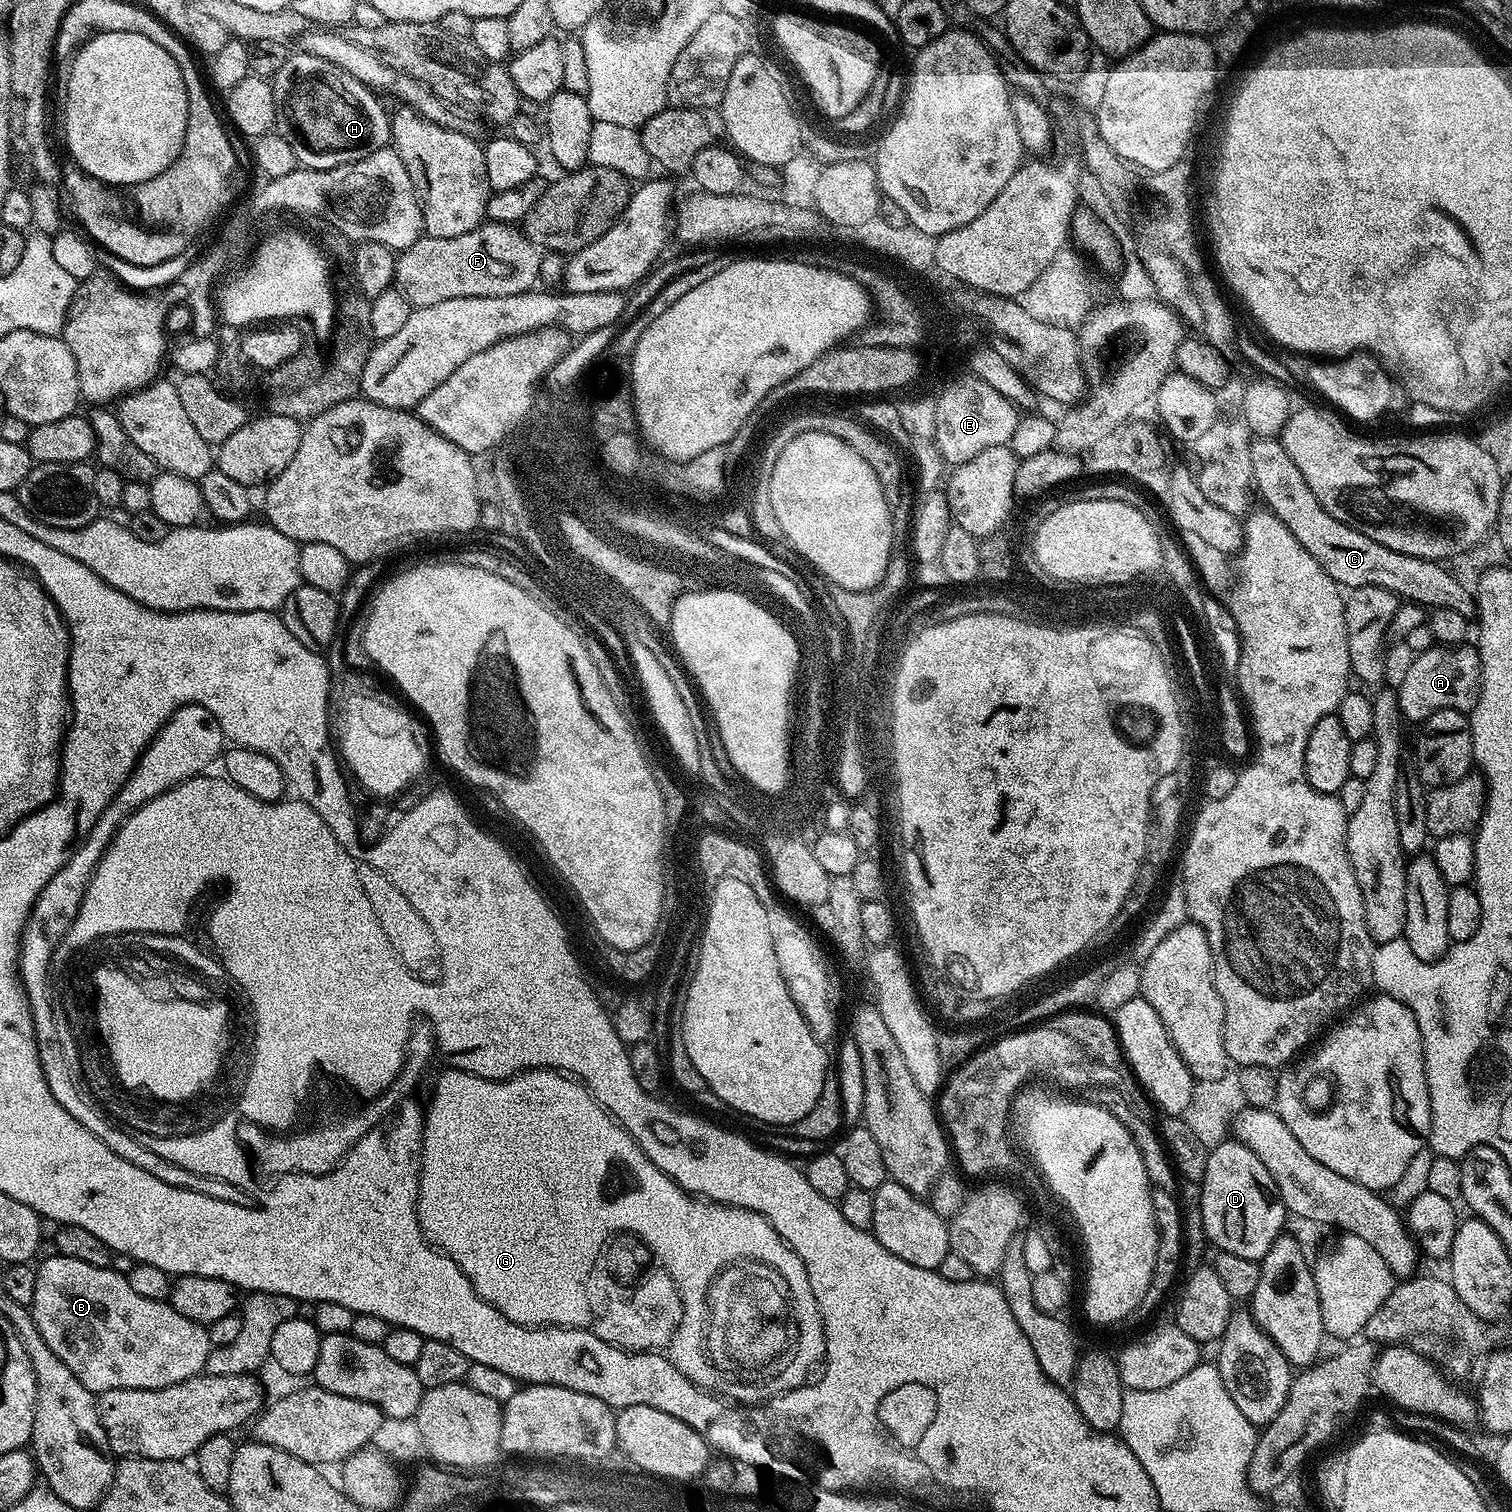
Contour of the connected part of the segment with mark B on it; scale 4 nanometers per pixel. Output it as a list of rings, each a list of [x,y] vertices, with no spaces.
[[[59,1254],[51,1255],[46,1257],[41,1264],[35,1265],[38,1283],[34,1286],[34,1298],[30,1311],[34,1325],[37,1326],[39,1334],[42,1334],[43,1341],[50,1346],[50,1350],[54,1350],[54,1354],[58,1354],[58,1358],[62,1358],[62,1363],[73,1372],[74,1378],[78,1378],[78,1382],[82,1382],[82,1386],[86,1386],[86,1390],[90,1390],[94,1394],[106,1390],[158,1390],[166,1386],[174,1386],[178,1382],[189,1380],[191,1376],[198,1376],[204,1372],[206,1358],[213,1349],[205,1325],[190,1322],[190,1318],[182,1318],[182,1314],[178,1314],[178,1310],[174,1310],[168,1300],[155,1300],[137,1294],[130,1286],[127,1275],[123,1271],[115,1272],[115,1267],[99,1268],[90,1266],[90,1262],[78,1262],[75,1258],[66,1258]]]

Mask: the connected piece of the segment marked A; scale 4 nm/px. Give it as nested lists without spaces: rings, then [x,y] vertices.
[[[1434,646],[1411,657],[1396,694],[1400,715],[1405,721],[1422,722],[1438,710],[1471,713],[1480,697],[1480,654],[1475,647],[1468,647]]]

